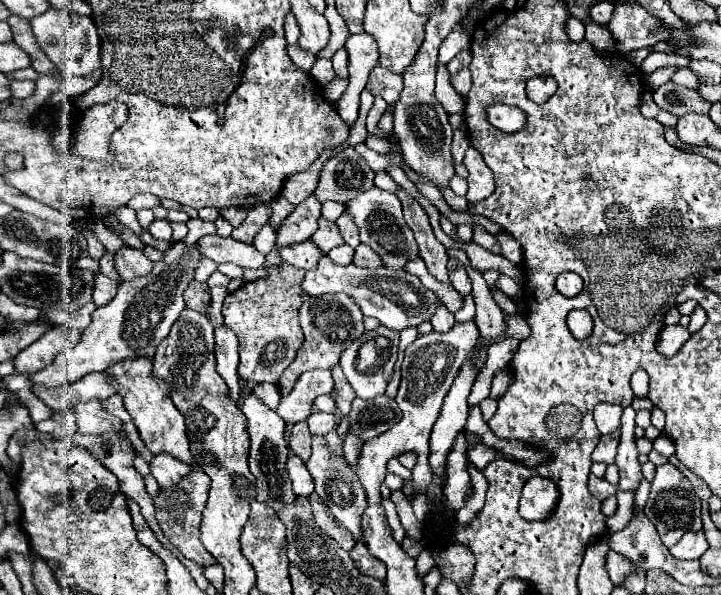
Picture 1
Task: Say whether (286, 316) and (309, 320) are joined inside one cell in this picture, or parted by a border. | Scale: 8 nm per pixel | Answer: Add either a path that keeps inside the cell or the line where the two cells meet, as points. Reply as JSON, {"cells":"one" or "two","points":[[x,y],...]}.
{"cells":"two","points":[[278,385],[278,380],[286,371],[286,368],[294,361],[300,346],[304,343],[304,333],[299,323],[299,309],[310,298]]}

